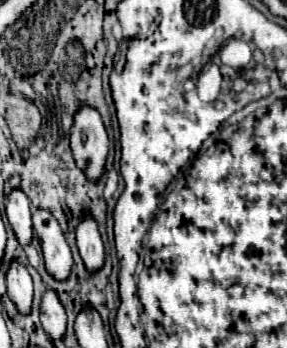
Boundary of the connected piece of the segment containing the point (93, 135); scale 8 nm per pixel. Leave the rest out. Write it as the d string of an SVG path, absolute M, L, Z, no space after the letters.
M89 106L77 110L71 128L71 150L87 180L97 182L105 172L105 160L109 154L109 138L97 110Z

